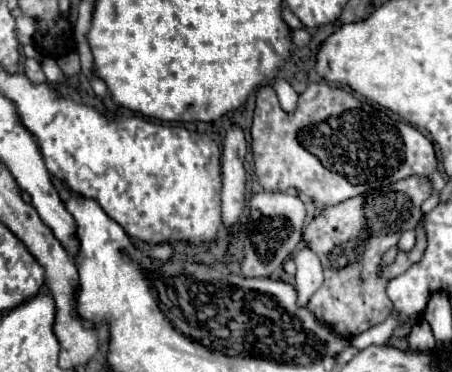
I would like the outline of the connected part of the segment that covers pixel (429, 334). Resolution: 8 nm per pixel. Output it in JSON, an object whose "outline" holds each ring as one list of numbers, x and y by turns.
{"outline":[[419,319,415,325,412,325,408,336,408,348,412,351,431,351,435,347,433,331,425,319]]}

